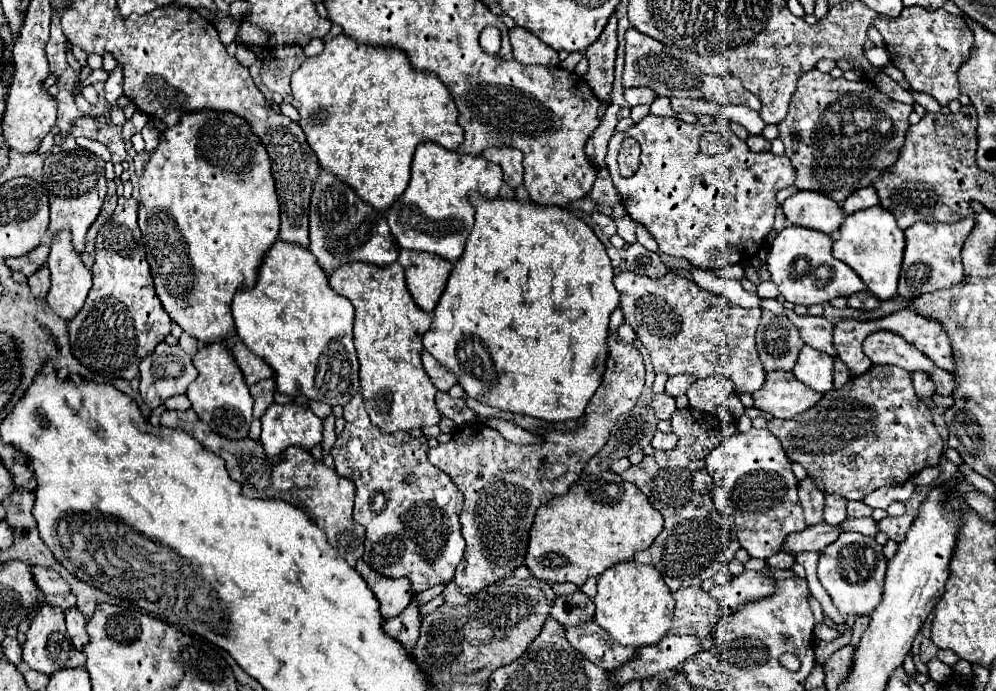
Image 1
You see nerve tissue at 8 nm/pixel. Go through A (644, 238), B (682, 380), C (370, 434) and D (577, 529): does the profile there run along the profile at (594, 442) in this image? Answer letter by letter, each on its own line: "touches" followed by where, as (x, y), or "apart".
A: apart
B: apart
C: touches (460, 511)
D: touches (539, 508)

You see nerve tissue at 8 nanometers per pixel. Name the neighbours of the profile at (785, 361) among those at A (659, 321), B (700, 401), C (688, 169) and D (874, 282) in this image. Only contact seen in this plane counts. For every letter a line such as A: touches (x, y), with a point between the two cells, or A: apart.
A: touches (756, 345)
B: apart
C: apart
D: apart

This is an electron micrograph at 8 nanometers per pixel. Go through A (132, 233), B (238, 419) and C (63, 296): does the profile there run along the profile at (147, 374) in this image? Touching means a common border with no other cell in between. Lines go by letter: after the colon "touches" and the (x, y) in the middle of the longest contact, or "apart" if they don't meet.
A: touches (147, 355)
B: touches (195, 378)
C: apart

